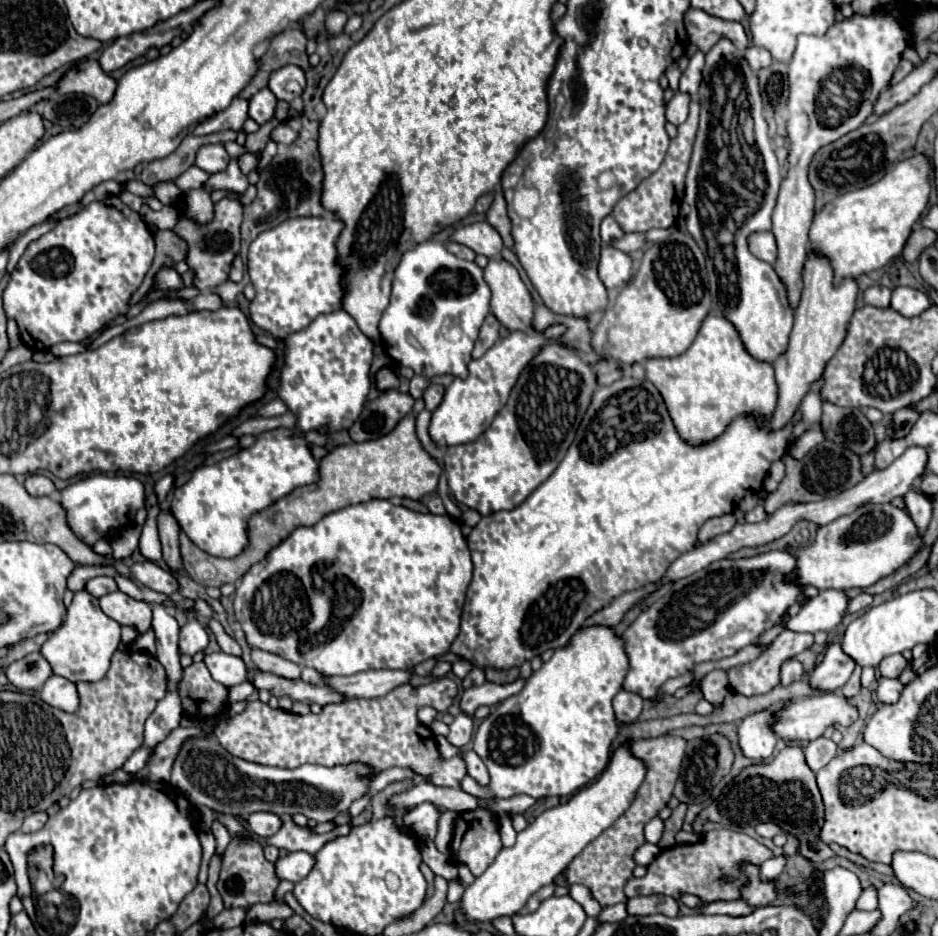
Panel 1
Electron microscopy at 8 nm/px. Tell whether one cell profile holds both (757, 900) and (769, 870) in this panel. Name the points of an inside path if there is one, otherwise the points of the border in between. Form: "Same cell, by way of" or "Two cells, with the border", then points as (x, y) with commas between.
Two cells, with the border (759, 867), (759, 877), (763, 883), (774, 881)

